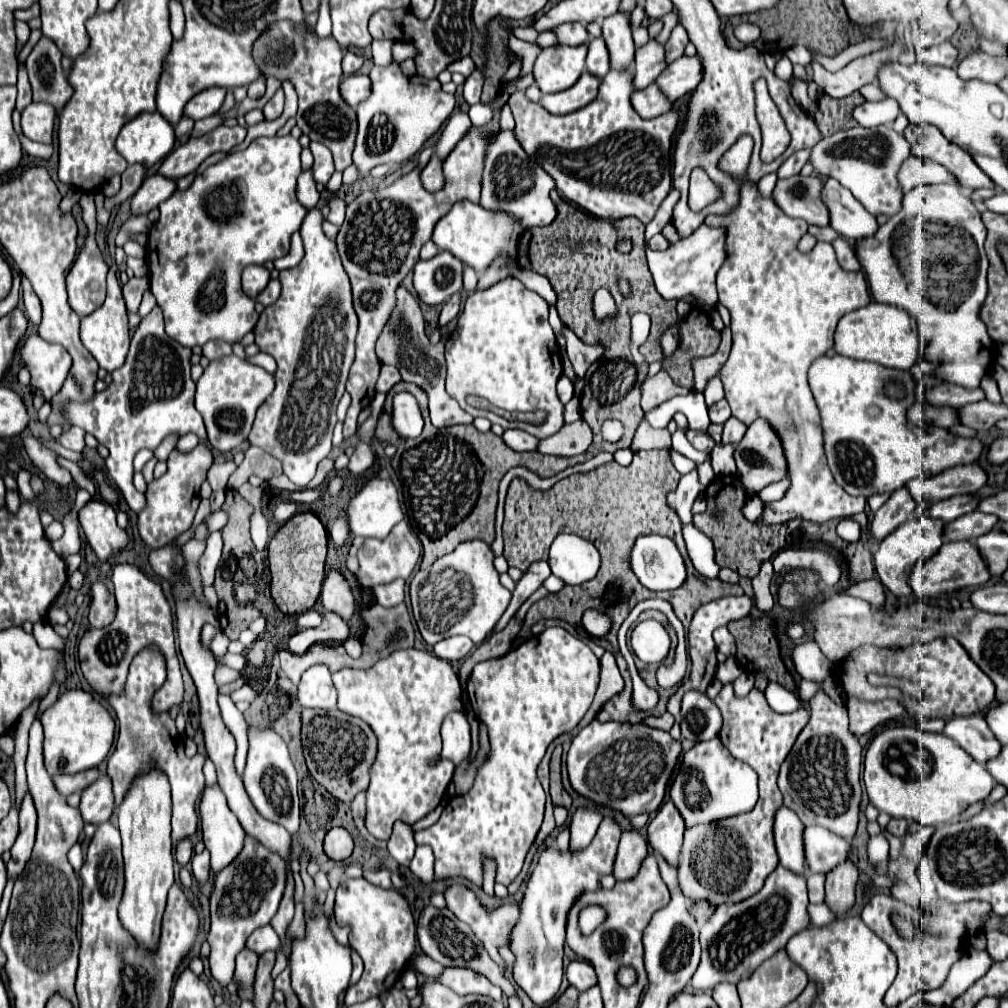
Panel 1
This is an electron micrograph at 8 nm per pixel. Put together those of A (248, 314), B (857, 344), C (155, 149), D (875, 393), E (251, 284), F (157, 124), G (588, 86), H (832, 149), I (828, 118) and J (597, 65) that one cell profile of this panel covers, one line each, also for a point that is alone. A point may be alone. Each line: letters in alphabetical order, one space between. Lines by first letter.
A
B
C F
D
E
G
H
I
J

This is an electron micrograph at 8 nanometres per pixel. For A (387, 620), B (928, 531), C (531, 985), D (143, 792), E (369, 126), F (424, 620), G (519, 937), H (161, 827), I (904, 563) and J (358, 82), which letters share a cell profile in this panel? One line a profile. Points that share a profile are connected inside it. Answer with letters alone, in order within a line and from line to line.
A
B I
C G
D H
E
F
J

